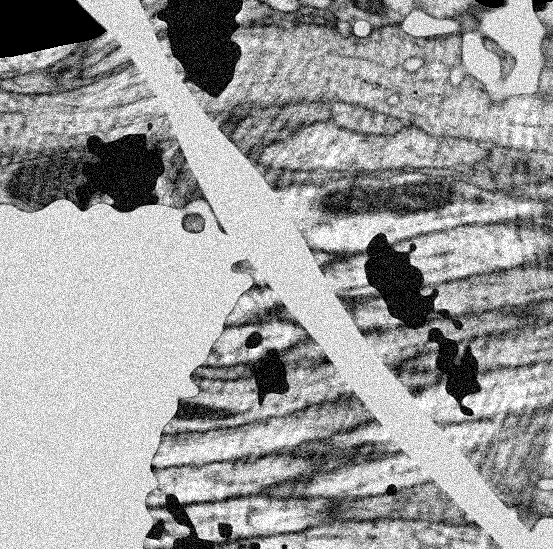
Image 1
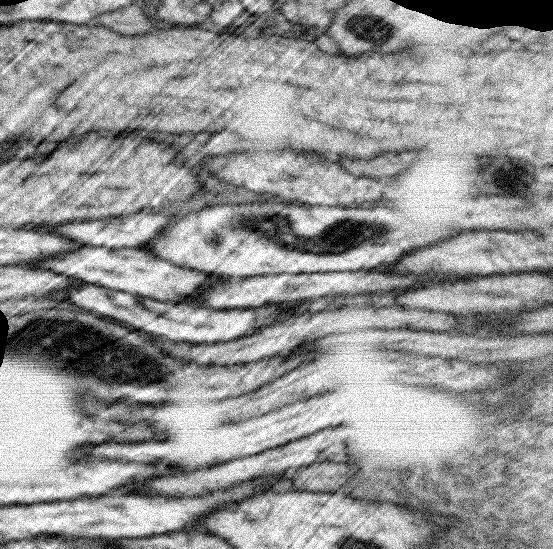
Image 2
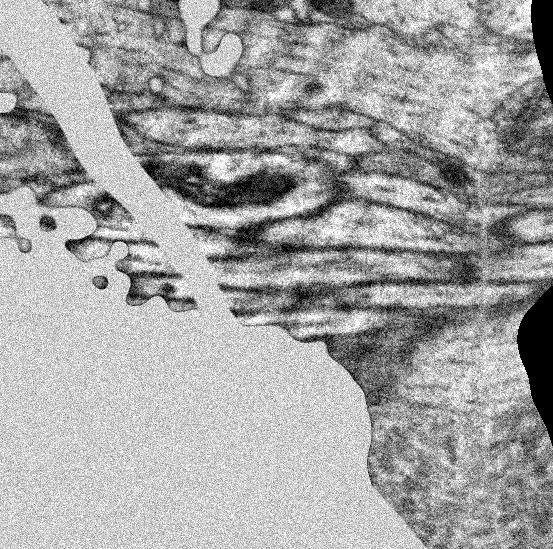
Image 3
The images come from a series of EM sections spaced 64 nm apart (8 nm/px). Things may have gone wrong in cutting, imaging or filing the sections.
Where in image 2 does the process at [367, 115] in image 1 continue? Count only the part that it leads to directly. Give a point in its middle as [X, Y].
[387, 166]

